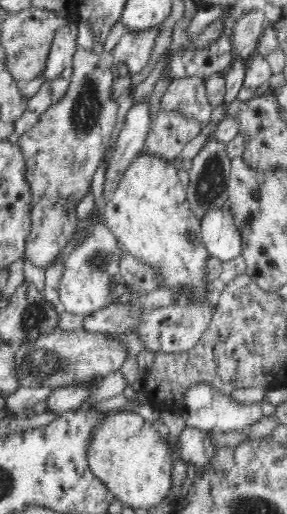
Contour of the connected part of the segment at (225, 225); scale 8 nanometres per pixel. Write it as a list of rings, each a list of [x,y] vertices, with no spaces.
[[[210,209],[201,219],[201,238],[210,259],[231,261],[243,251],[241,235],[230,211]]]

